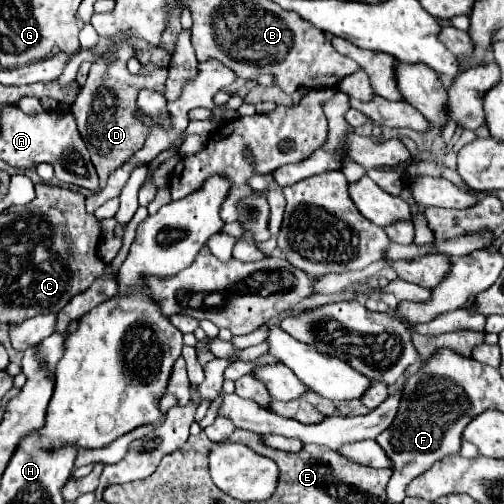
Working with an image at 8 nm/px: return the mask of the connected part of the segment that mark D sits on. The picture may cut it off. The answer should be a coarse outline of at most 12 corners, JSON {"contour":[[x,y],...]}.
{"contour":[[91,66],[75,122],[99,186],[147,140],[139,90],[163,94],[167,68],[133,76]]}

